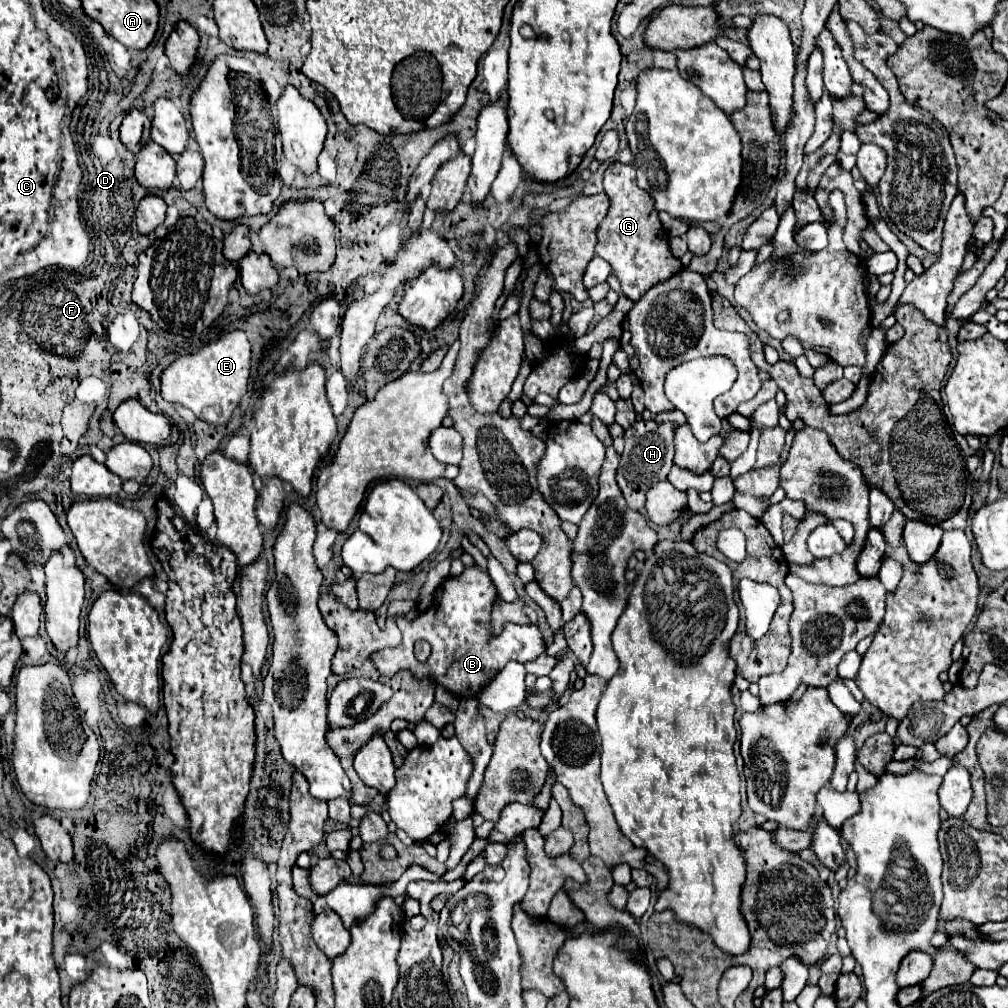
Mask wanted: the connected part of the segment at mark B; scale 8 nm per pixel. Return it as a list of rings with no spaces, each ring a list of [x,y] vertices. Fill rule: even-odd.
[[[473,564],[465,568],[461,576],[445,578],[435,592],[435,604],[415,620],[397,616],[395,622],[403,632],[403,642],[397,648],[383,648],[373,652],[369,660],[385,678],[393,678],[397,672],[409,670],[413,678],[429,678],[453,696],[477,698],[479,692],[489,686],[491,680],[507,666],[507,662],[527,664],[545,652],[541,632],[535,624],[519,626],[507,622],[503,624],[501,634],[493,634],[491,610],[497,596],[497,588],[489,572]],[[417,640],[427,640],[431,644],[431,656],[427,662],[417,662],[413,656],[413,646]]]

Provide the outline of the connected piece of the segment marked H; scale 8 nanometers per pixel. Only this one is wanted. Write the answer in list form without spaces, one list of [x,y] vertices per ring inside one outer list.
[[[653,420],[635,422],[629,430],[625,430],[625,450],[621,454],[621,464],[617,468],[617,484],[627,500],[631,510],[643,510],[645,494],[651,484],[667,478],[673,466],[673,432],[677,426],[673,424],[657,424]]]

